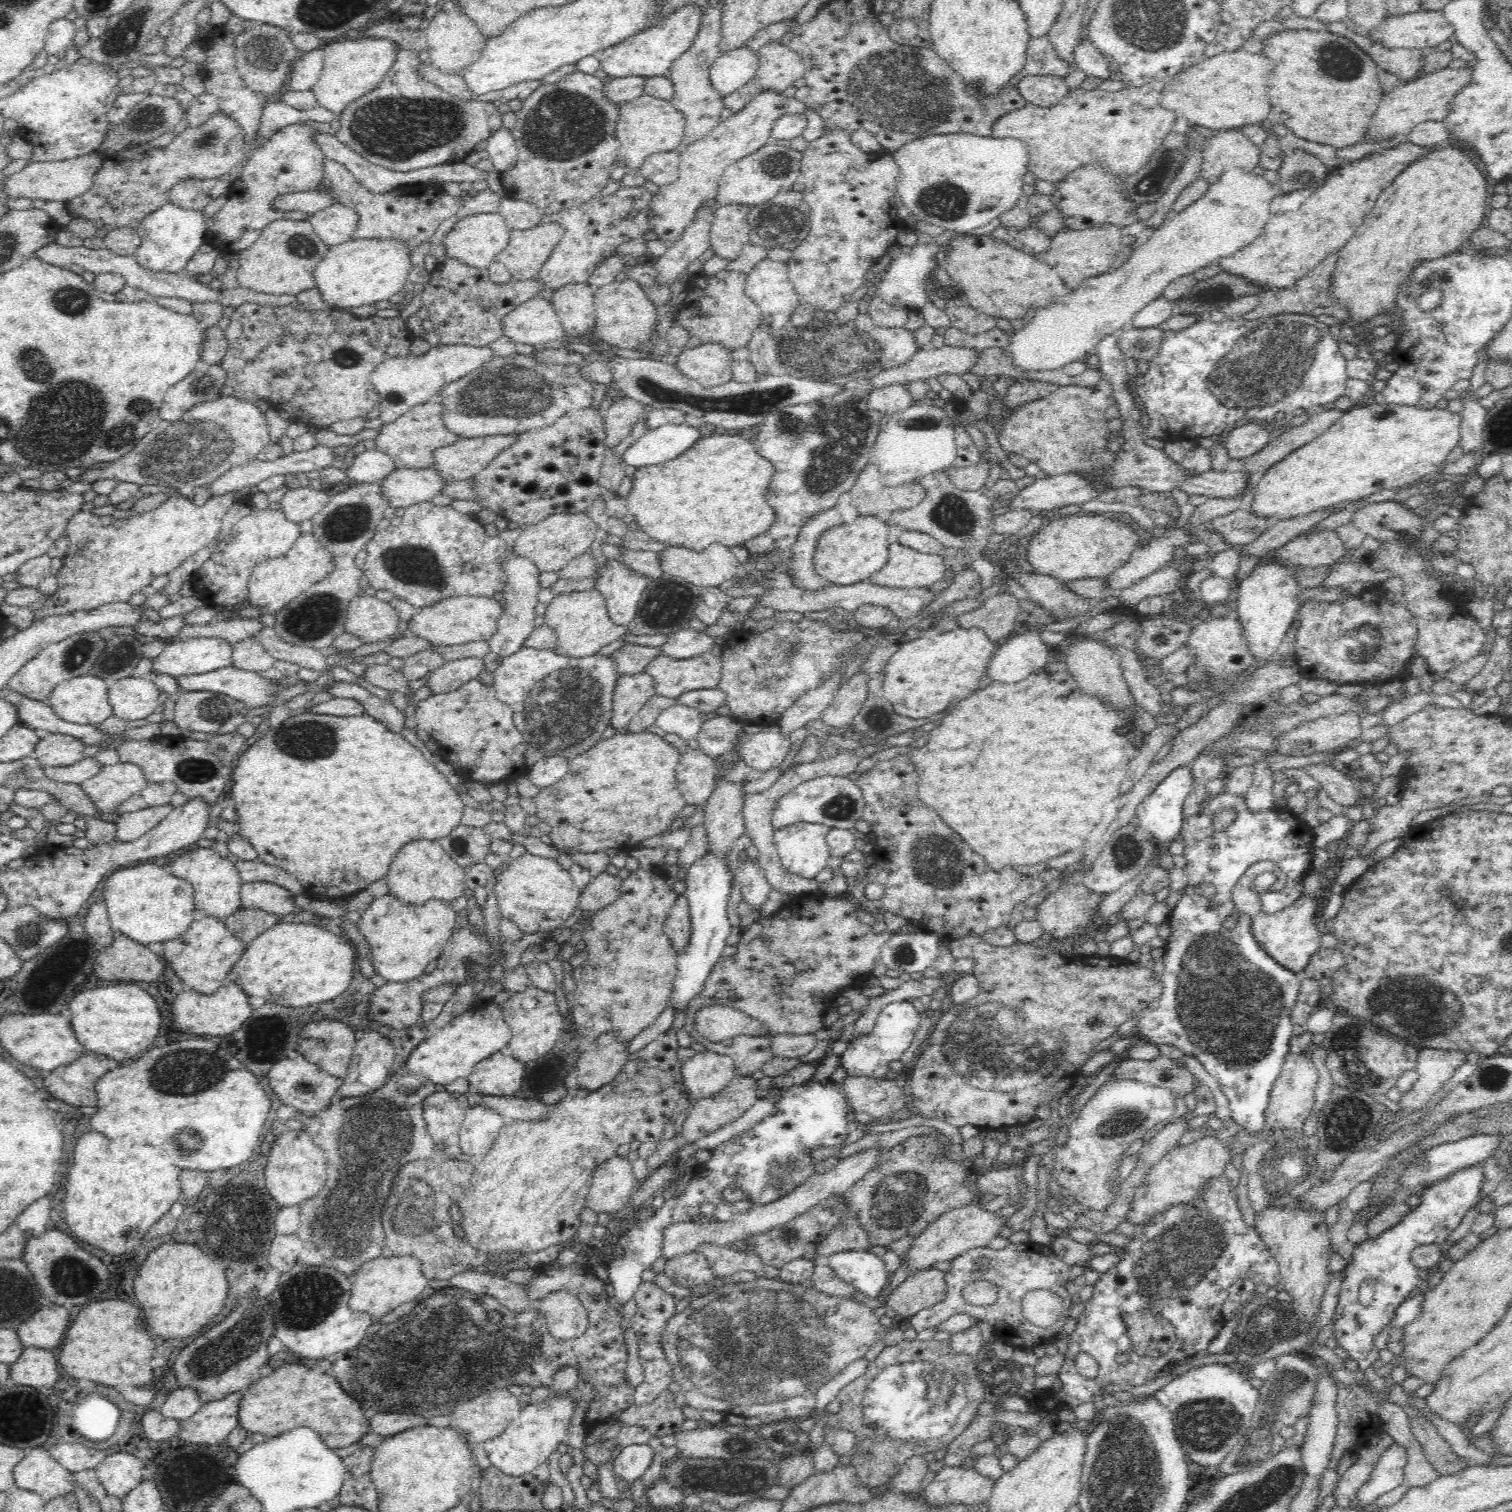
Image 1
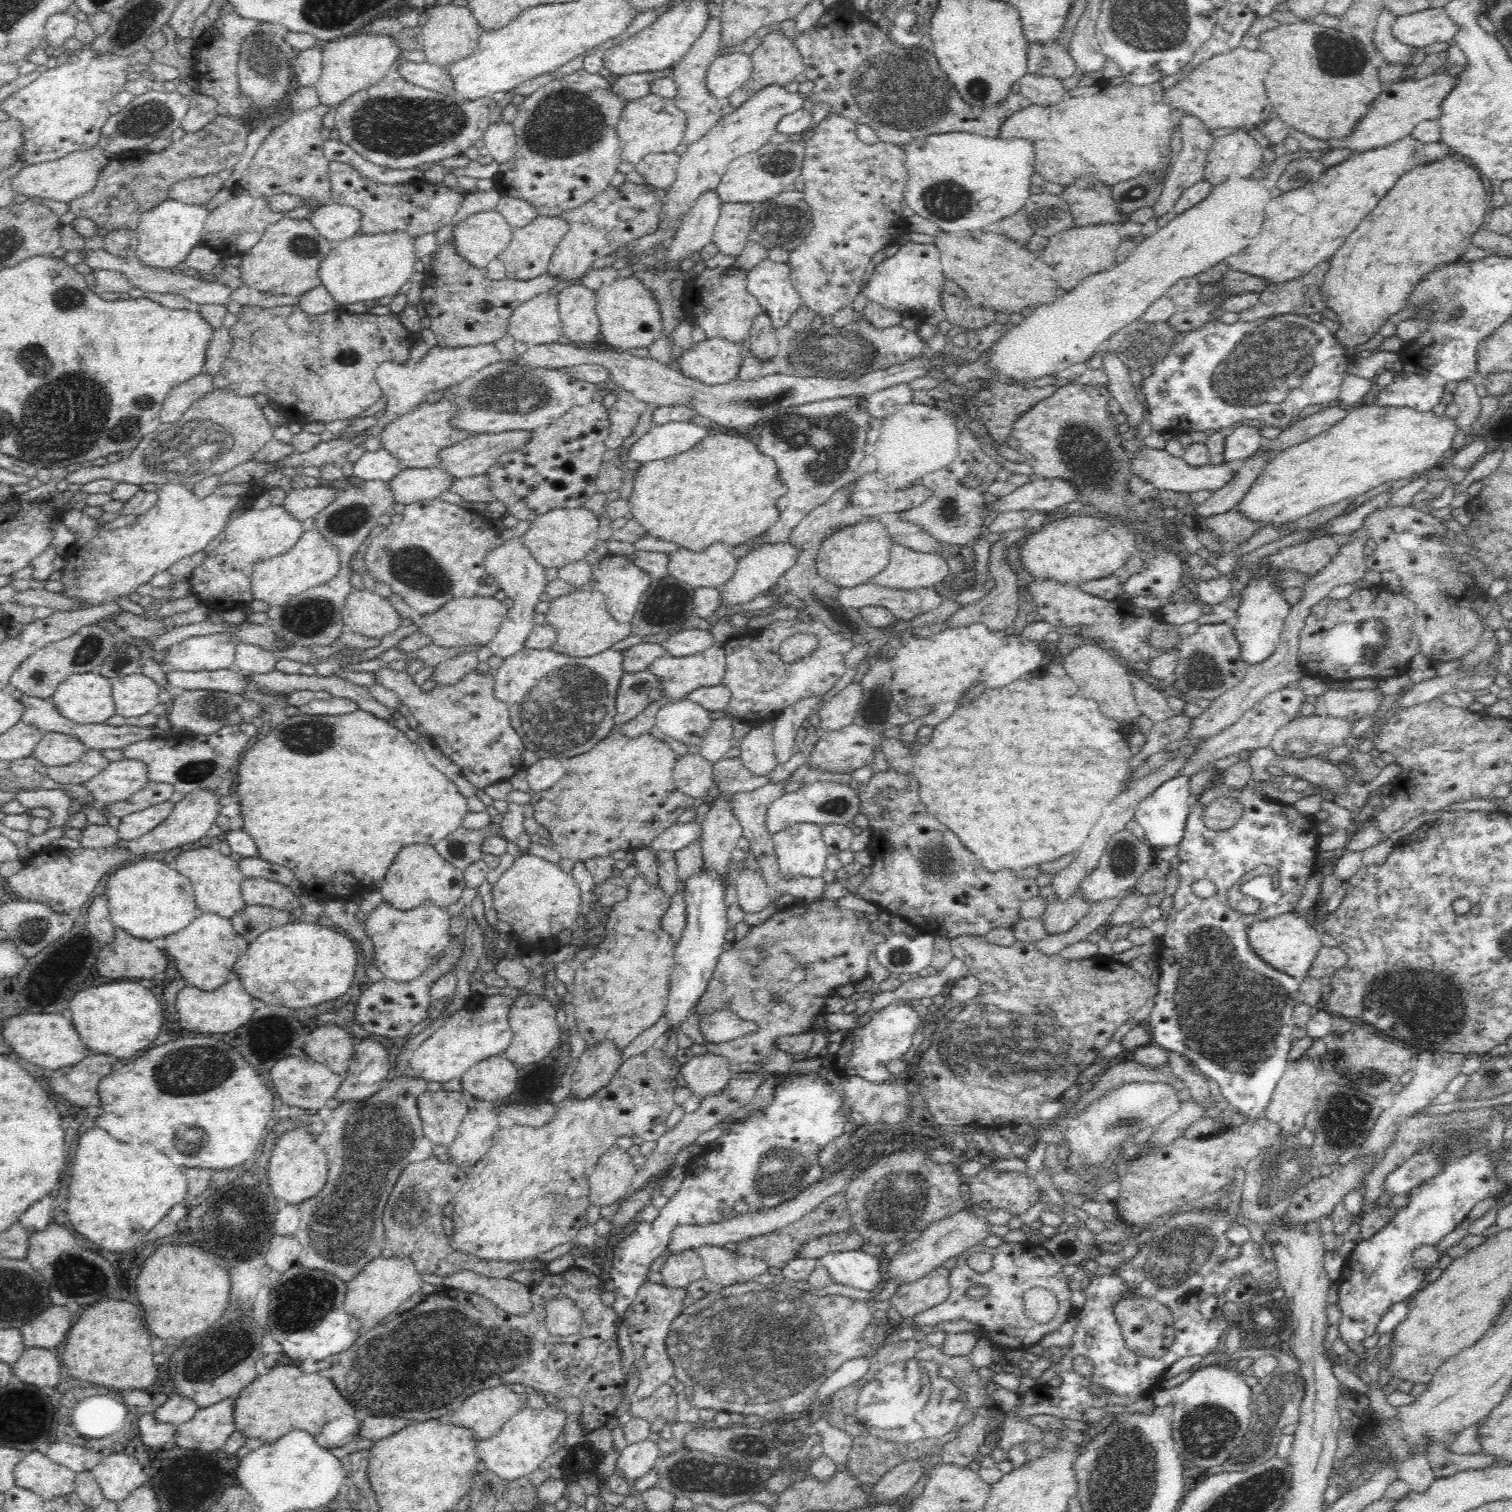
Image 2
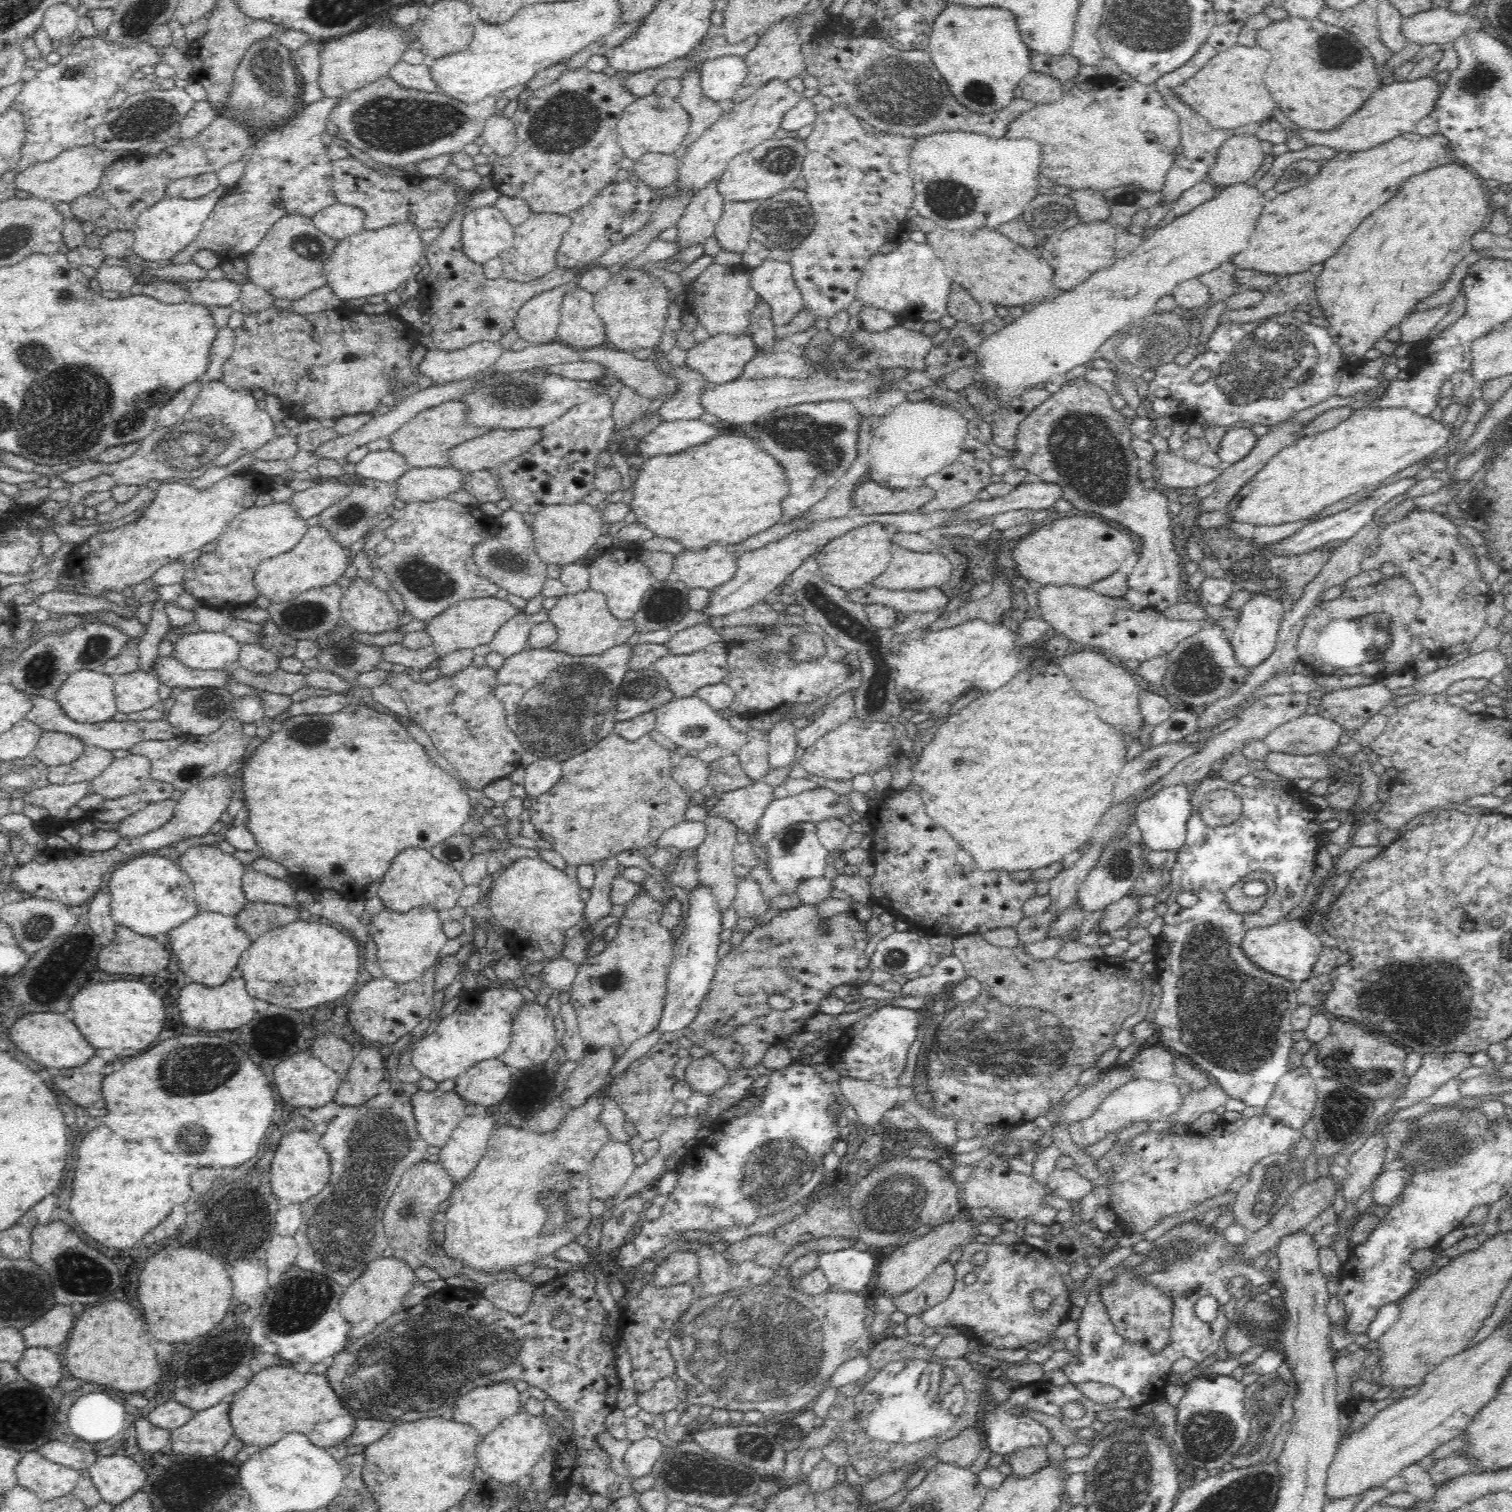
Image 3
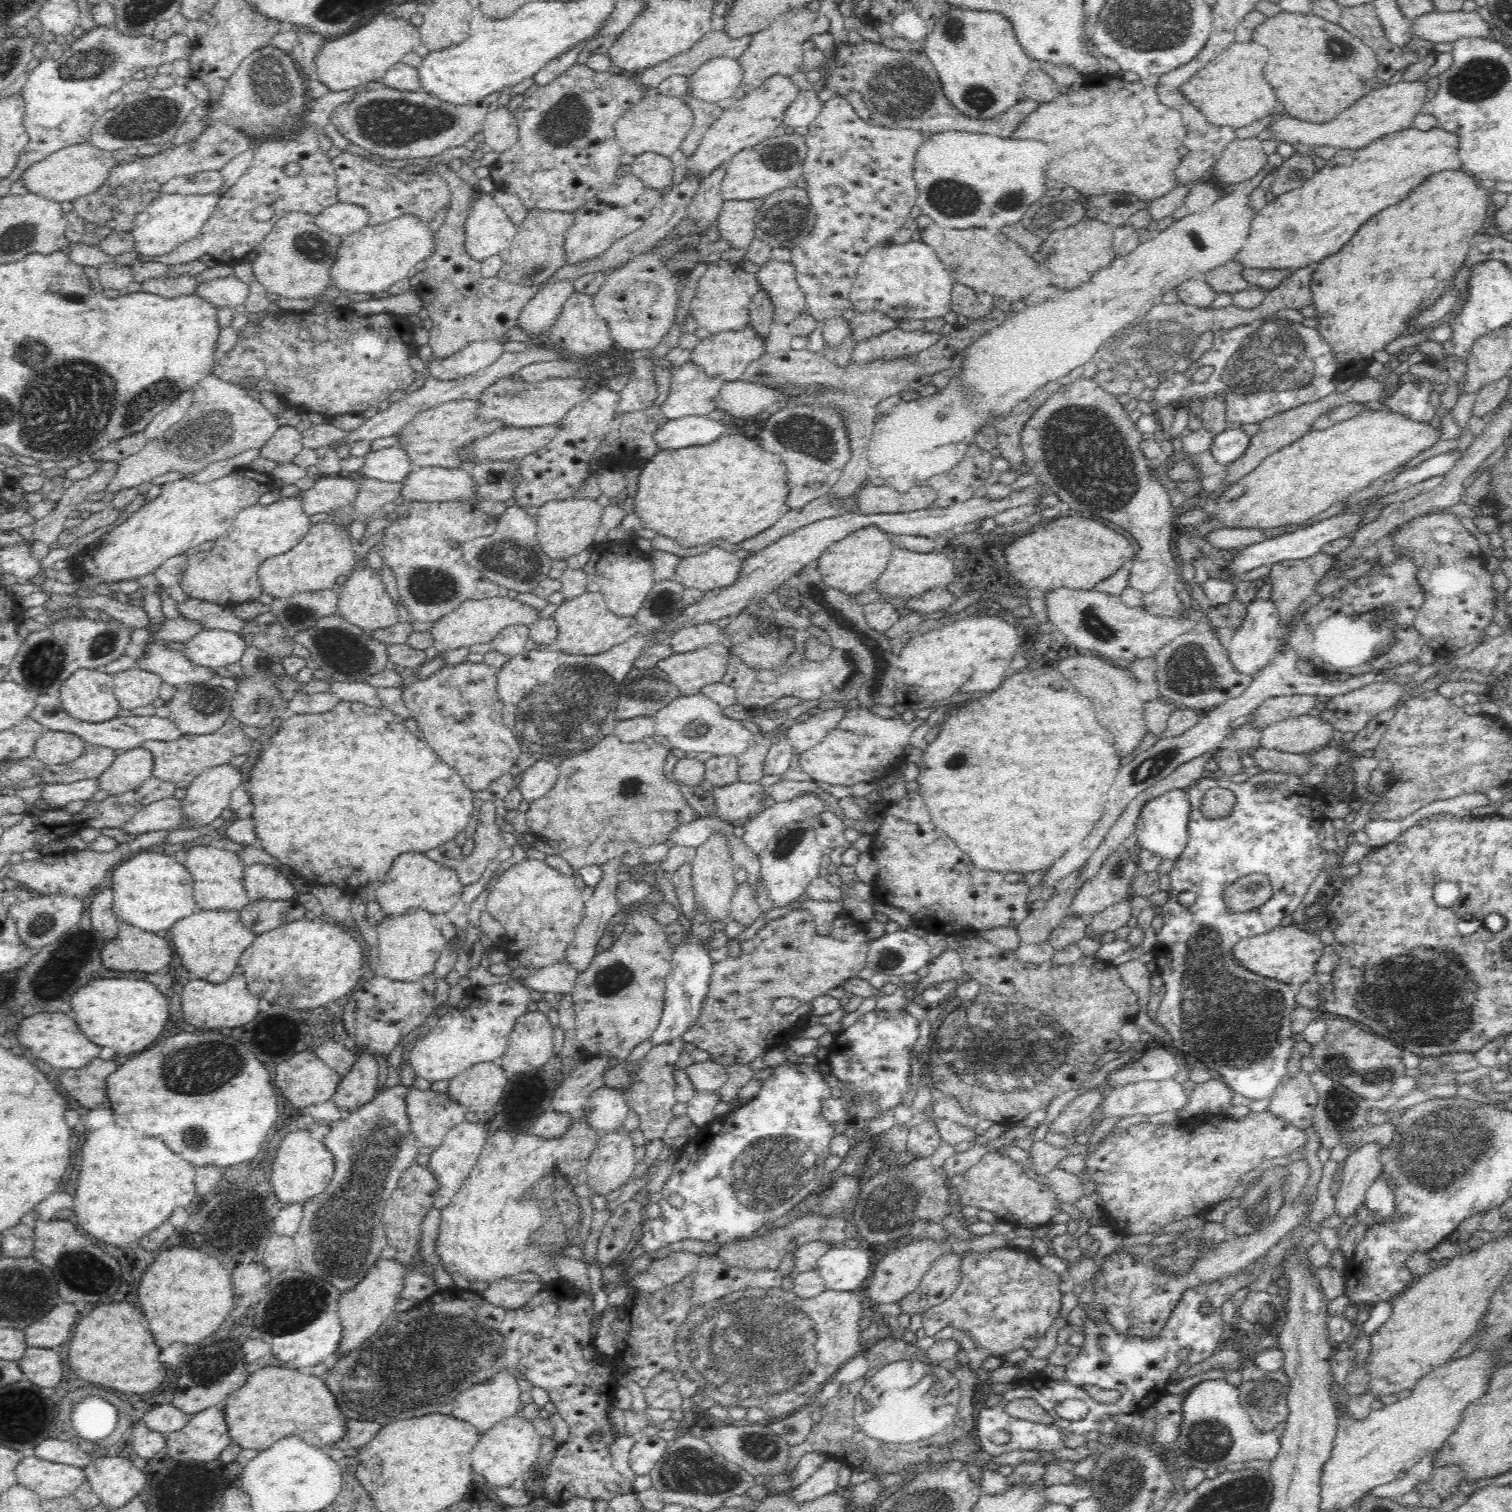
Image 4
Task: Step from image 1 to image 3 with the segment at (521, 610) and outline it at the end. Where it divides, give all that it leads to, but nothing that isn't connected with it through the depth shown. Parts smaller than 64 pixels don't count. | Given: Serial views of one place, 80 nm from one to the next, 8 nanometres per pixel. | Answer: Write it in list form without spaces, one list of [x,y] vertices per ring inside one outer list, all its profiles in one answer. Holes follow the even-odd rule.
[[[510,508],[498,517],[498,522],[500,522],[500,531],[497,532],[494,537],[480,541],[473,548],[474,562],[480,569],[480,572],[488,580],[497,584],[500,589],[504,588],[504,590],[507,590],[509,593],[518,595],[528,601],[530,598],[541,594],[544,581],[548,578],[546,574],[547,564],[536,554],[536,545],[534,545],[534,541],[532,540],[532,526],[526,524],[522,513],[518,513],[518,511]],[[522,609],[520,614],[516,614],[506,624],[502,624],[502,628],[498,630],[489,646],[494,652],[500,653],[505,659],[508,659],[528,648],[531,626],[529,615]]]

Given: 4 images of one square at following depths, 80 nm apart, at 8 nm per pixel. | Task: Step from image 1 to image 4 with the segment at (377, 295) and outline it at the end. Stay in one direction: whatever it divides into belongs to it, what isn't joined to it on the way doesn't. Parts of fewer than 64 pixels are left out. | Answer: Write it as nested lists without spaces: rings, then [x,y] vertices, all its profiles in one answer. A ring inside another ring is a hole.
[[[412,214],[370,226],[342,238],[334,266],[330,268],[332,284],[341,294],[349,296],[355,292],[378,293],[385,291],[398,280],[406,278],[418,262],[432,256],[435,250],[435,234],[430,231],[429,222]]]

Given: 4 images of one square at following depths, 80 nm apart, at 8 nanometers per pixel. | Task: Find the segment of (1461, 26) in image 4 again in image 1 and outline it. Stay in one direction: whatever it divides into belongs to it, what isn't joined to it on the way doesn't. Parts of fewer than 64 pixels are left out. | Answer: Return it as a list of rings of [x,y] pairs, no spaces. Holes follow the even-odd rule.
[[[1424,10],[1398,16],[1390,15],[1385,18],[1382,24],[1372,28],[1367,36],[1370,36],[1373,46],[1382,43],[1384,47],[1402,47],[1406,49],[1436,47],[1440,42],[1448,40],[1452,34],[1455,34],[1455,28],[1448,22],[1444,16],[1443,10]]]

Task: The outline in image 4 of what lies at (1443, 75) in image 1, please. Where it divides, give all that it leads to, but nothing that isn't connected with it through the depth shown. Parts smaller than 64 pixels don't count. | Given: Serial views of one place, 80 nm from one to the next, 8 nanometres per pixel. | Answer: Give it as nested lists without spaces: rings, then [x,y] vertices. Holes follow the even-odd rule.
[[[1426,78],[1416,82],[1400,81],[1392,85],[1383,83],[1355,100],[1351,107],[1345,108],[1332,120],[1316,124],[1287,115],[1286,118],[1271,122],[1269,128],[1271,128],[1275,140],[1282,140],[1291,145],[1333,146],[1338,150],[1364,148],[1385,134],[1410,128],[1414,117],[1418,113],[1428,110],[1424,101],[1427,90]]]

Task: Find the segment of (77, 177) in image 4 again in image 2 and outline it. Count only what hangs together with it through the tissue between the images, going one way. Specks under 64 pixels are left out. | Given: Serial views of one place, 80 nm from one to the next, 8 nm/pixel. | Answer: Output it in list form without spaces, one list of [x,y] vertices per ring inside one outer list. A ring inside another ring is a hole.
[[[98,146],[88,150],[71,152],[58,160],[26,166],[12,180],[12,187],[18,195],[69,204],[72,200],[91,192],[97,186],[100,174],[111,163],[112,158],[112,154]]]

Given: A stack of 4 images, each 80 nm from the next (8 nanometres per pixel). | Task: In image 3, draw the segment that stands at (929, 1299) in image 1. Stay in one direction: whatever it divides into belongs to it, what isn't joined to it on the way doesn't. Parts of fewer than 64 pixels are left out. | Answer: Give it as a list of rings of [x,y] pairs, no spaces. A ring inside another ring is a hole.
[[[948,1259],[938,1264],[934,1271],[913,1290],[894,1296],[893,1302],[900,1313],[912,1316],[944,1302],[953,1291],[956,1280],[955,1265]]]

